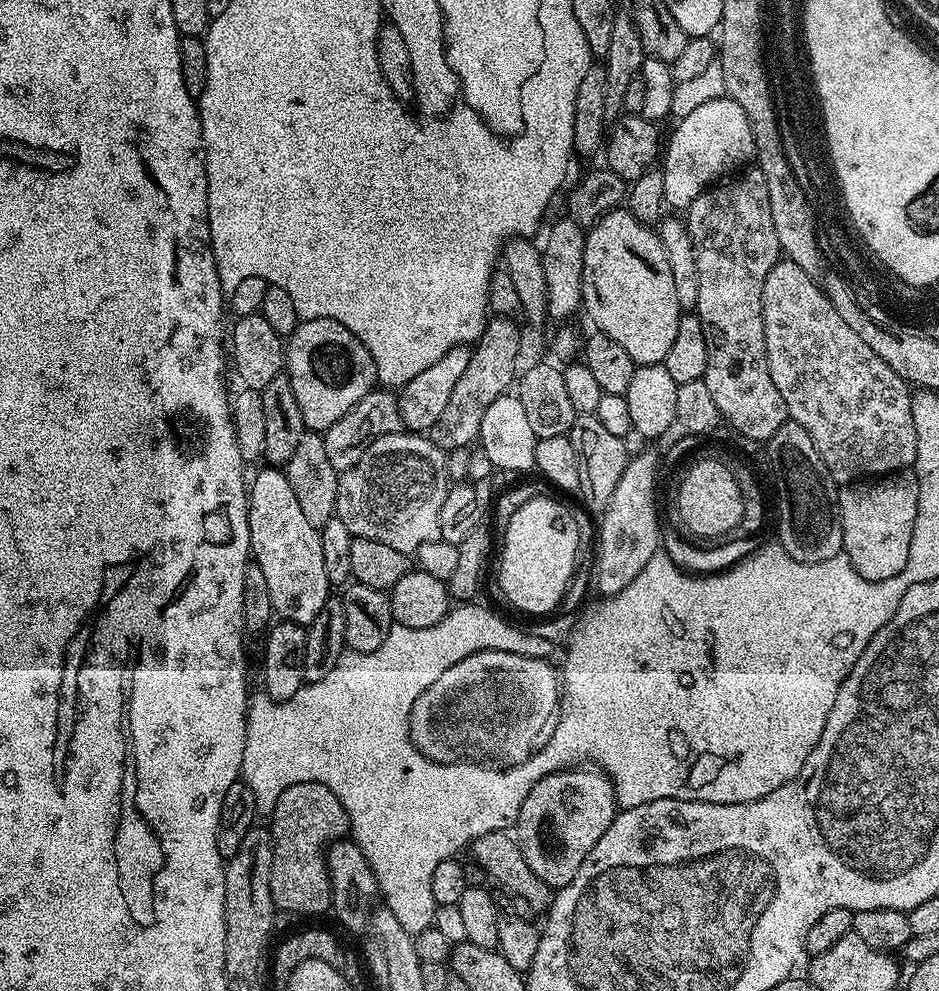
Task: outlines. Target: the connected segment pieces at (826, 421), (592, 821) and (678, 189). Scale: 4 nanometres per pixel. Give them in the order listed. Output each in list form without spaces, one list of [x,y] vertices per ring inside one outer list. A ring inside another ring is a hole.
[[[787,258],[777,260],[766,274],[764,283],[764,337],[766,338],[766,358],[770,378],[786,402],[786,410],[791,420],[798,422],[814,442],[826,470],[830,470],[837,485],[843,486],[859,482],[865,478],[887,476],[889,472],[903,472],[916,463],[918,438],[912,413],[912,397],[909,385],[904,379],[842,318],[838,310],[828,301],[823,287],[814,281],[813,273],[802,270],[795,262]]]
[[[599,770],[555,772],[534,782],[534,790],[526,794],[526,802],[522,802],[522,810],[518,810],[518,818],[514,825],[516,844],[522,850],[522,858],[526,858],[530,870],[534,870],[534,874],[538,874],[538,878],[542,878],[542,882],[546,882],[549,888],[559,890],[568,885],[574,874],[578,874],[578,866],[586,862],[586,854],[594,850],[594,842],[598,842],[598,838],[606,834],[617,811],[614,786],[603,772]]]
[[[727,95],[714,101],[702,102],[696,110],[680,118],[676,125],[678,126],[673,130],[672,137],[669,140],[667,137],[666,147],[662,152],[662,194],[669,209],[686,210],[694,202],[694,198],[704,193],[705,188],[744,166],[739,164],[744,164],[747,160],[749,163],[756,147],[754,134],[750,134],[750,122],[742,106],[728,99]]]

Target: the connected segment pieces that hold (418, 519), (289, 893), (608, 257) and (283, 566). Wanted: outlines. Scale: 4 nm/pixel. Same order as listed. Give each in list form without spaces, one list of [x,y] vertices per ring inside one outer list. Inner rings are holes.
[[[401,430],[389,436],[379,436],[350,470],[339,473],[336,517],[352,536],[374,538],[374,542],[382,542],[394,550],[415,554],[422,542],[441,539],[440,515],[449,487],[448,458],[444,449],[434,446],[427,435]]]
[[[298,782],[278,798],[270,813],[273,864],[270,894],[282,913],[297,912],[300,916],[316,916],[332,906],[332,887],[328,877],[326,849],[333,838],[344,838],[350,832],[350,817],[334,798],[334,790],[318,782]]]
[[[617,206],[611,212],[605,212],[595,224],[587,229],[584,238],[584,265],[582,266],[582,301],[583,311],[588,311],[590,319],[596,323],[595,327],[599,331],[605,332],[610,338],[614,338],[614,342],[620,343],[626,350],[626,354],[630,354],[630,358],[634,358],[637,366],[645,364],[663,364],[666,353],[670,351],[671,344],[674,343],[678,331],[678,322],[682,315],[682,309],[678,302],[678,290],[674,290],[674,274],[670,270],[670,258],[666,258],[666,250],[660,241],[659,231],[655,227],[638,222],[638,218],[634,218],[634,214],[628,211],[627,207]]]
[[[264,466],[264,469],[257,474],[256,477],[251,477],[250,487],[247,489],[248,493],[248,525],[250,526],[250,542],[252,543],[252,550],[250,553],[251,559],[258,566],[258,570],[262,570],[262,575],[266,578],[266,587],[270,590],[270,602],[272,603],[272,611],[279,619],[289,620],[295,624],[303,624],[305,626],[312,623],[314,618],[318,618],[318,610],[322,610],[322,606],[330,599],[330,585],[326,578],[326,565],[322,559],[322,542],[320,541],[320,529],[315,526],[303,516],[300,509],[298,498],[294,494],[293,488],[288,481],[287,471],[281,470],[276,466]]]

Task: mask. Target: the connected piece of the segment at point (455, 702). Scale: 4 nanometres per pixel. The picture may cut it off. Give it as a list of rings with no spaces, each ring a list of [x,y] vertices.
[[[482,650],[462,658],[418,696],[410,710],[410,738],[425,756],[439,764],[491,762],[511,766],[529,760],[548,739],[560,710],[561,677],[539,656],[523,656],[506,650]]]

